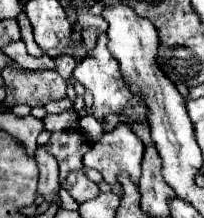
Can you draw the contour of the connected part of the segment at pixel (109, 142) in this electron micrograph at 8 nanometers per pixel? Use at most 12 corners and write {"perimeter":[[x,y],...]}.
{"perimeter":[[121,123],[93,143],[83,165],[121,197],[117,173],[139,183],[143,149]]}

